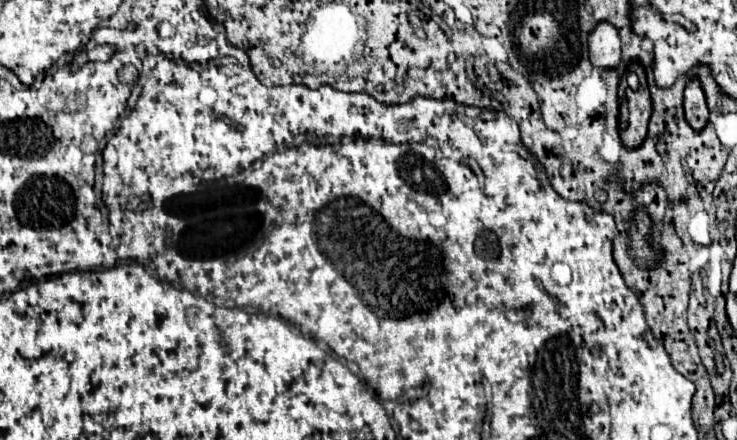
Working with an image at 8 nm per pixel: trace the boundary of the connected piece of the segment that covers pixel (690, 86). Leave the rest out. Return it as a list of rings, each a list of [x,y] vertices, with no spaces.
[[[689,78],[685,86],[685,118],[691,128],[701,130],[709,120],[709,110],[705,104],[705,92],[699,78]]]

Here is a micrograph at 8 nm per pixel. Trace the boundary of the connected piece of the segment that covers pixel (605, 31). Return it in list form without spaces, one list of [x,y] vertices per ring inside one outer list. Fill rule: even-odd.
[[[599,22],[589,34],[589,60],[597,68],[615,68],[621,60],[621,40],[617,28]]]

